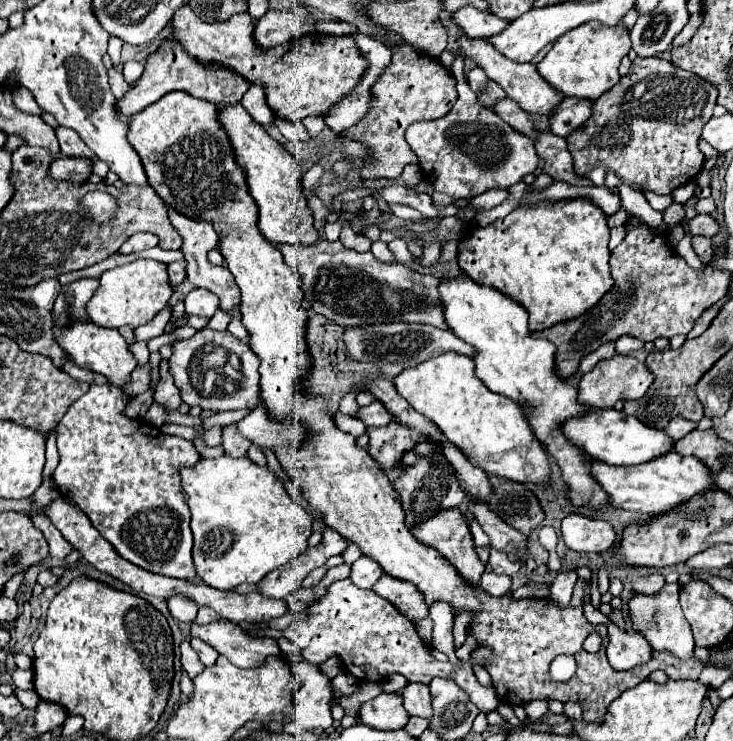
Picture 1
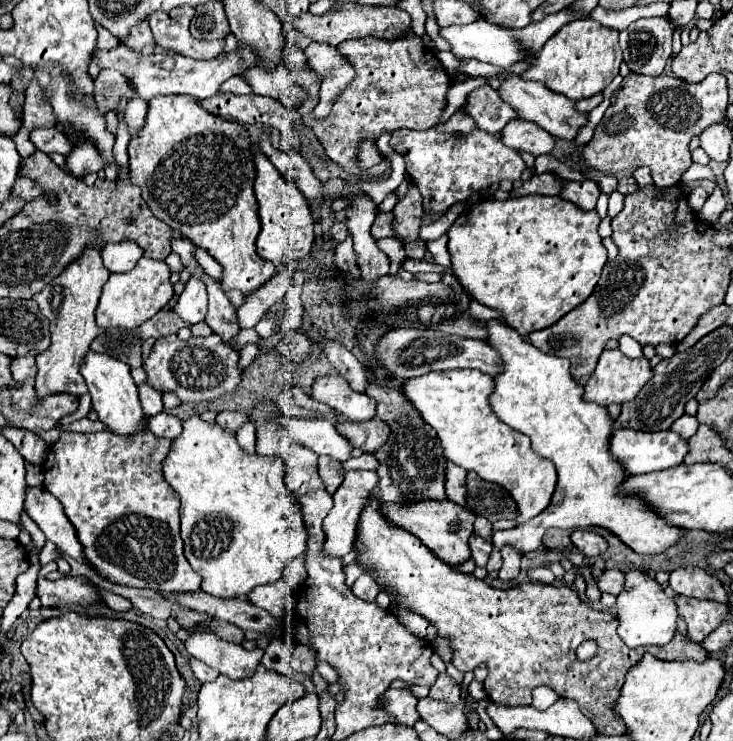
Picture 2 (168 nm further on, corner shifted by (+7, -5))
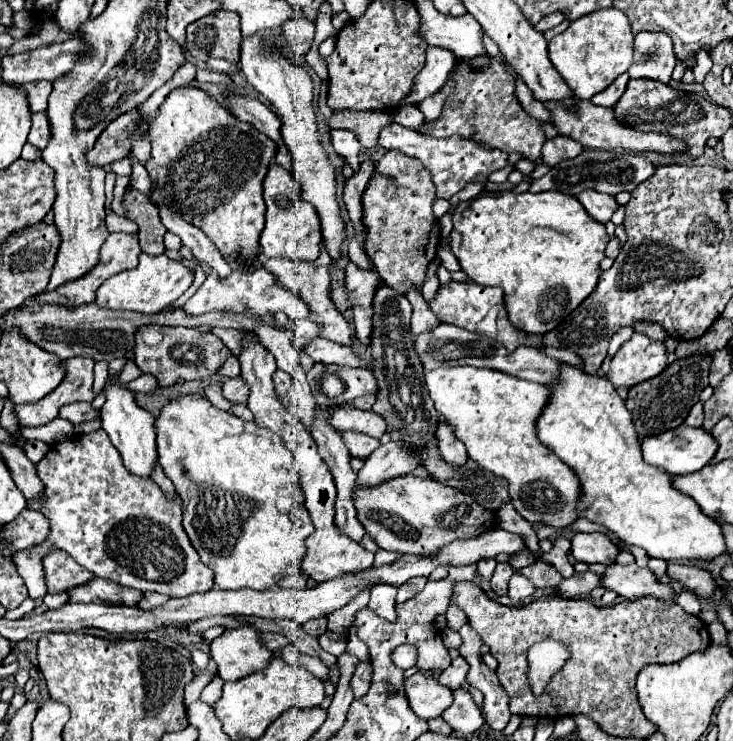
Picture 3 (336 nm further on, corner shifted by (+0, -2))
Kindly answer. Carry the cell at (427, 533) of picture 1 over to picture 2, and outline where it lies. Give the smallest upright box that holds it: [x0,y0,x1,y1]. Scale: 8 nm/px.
[379,500,475,566]

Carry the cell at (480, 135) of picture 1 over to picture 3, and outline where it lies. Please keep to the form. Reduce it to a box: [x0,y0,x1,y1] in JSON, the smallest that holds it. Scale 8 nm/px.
[378,123,508,199]

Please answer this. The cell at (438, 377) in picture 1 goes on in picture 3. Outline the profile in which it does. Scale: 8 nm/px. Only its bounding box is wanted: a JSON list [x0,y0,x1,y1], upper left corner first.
[426,367,580,527]

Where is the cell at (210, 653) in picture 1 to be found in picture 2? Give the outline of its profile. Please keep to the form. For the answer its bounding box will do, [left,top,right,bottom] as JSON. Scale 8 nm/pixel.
[191,658,219,684]

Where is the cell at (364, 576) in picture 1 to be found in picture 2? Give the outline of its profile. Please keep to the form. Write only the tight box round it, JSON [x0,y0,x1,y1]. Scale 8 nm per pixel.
[351,574,379,602]

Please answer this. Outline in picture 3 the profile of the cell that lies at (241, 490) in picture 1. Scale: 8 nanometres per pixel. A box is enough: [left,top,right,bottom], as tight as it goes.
[156,395,314,589]

